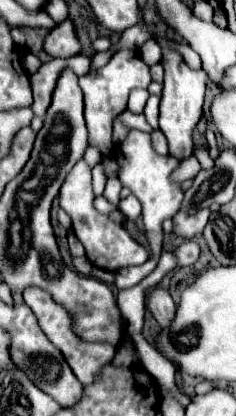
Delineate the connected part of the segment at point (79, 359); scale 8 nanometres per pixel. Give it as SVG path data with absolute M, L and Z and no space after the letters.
M28 286L24 290L24 302L32 308L32 312L36 314L38 318L38 324L40 328L44 330L44 334L60 348L60 352L64 354L66 362L70 364L72 372L76 374L76 378L86 386L86 384L92 384L96 374L100 372L100 368L104 364L108 364L112 358L114 358L114 346L108 344L108 342L86 342L82 340L76 332L74 332L74 316L68 314L68 310L64 306L60 306L52 296L48 296L46 290L38 288L38 286Z

